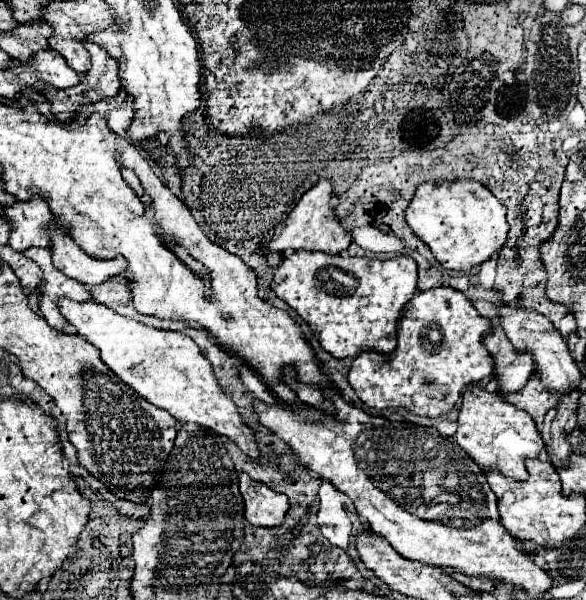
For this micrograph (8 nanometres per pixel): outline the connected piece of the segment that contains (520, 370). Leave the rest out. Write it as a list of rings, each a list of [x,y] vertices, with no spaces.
[[[494,324],[486,332],[482,342],[490,350],[494,362],[496,362],[496,374],[500,378],[500,390],[506,390],[506,392],[520,390],[534,370],[532,354],[516,350],[512,346],[512,342],[506,338],[506,334],[502,332],[500,324]]]

